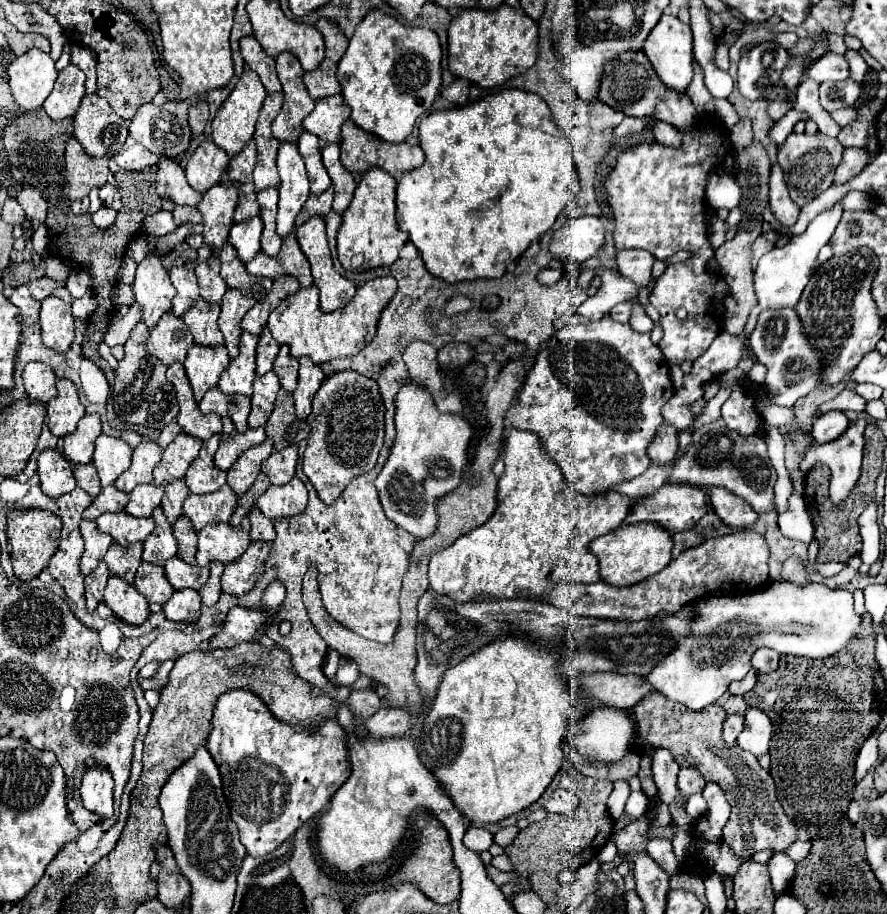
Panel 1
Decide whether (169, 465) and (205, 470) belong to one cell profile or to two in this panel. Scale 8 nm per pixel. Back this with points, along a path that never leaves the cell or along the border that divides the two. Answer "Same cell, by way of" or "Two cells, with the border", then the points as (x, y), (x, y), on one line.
Two cells, with the border (184, 479), (186, 472), (190, 467), (190, 464), (192, 464), (192, 462), (198, 457), (198, 454), (202, 449), (203, 441)

